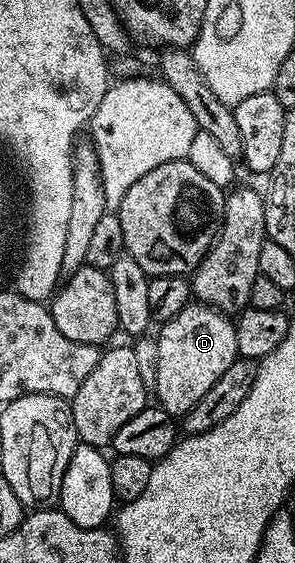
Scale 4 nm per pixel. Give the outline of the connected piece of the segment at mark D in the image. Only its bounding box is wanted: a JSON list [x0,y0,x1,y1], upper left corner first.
[153,304,239,416]

